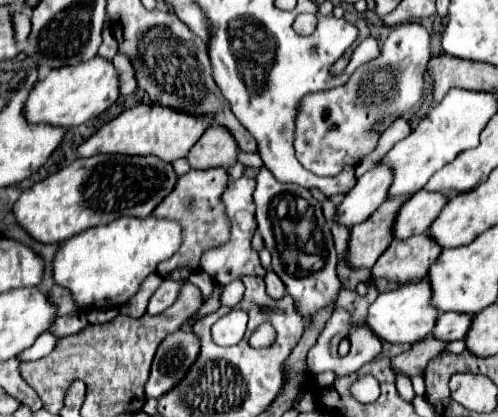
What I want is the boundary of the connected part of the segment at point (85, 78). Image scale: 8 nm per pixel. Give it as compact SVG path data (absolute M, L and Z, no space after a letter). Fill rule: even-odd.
M95 55L93 59L83 61L79 65L53 69L45 79L41 79L27 99L25 115L29 123L55 123L63 127L77 127L101 115L117 101L117 97L119 97L117 69L109 59Z

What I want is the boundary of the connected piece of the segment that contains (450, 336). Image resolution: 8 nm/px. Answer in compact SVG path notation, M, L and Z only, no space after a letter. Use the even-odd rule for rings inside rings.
M455 311L443 313L435 325L433 335L443 341L465 339L465 335L471 327L471 321L473 321L473 315L467 315L467 313L455 313Z

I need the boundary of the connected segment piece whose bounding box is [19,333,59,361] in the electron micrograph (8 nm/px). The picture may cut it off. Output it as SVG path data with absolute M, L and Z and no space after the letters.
M47 333L47 335L39 335L39 339L29 347L29 351L25 351L23 355L19 355L21 361L33 361L33 359L41 359L47 357L55 345L57 345L59 337L55 333Z

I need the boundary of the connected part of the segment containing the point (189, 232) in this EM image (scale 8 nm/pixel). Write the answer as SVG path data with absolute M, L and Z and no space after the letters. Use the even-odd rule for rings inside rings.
M223 167L205 169L205 171L191 169L187 175L179 177L179 187L175 187L175 191L167 199L163 199L163 203L153 211L153 215L175 219L183 227L183 247L167 263L161 263L157 267L159 275L165 277L179 267L189 267L191 271L197 271L201 255L205 251L229 241L231 221L229 221L229 217L225 213L225 205L221 201L221 195L227 189L227 185L229 185L229 173Z

